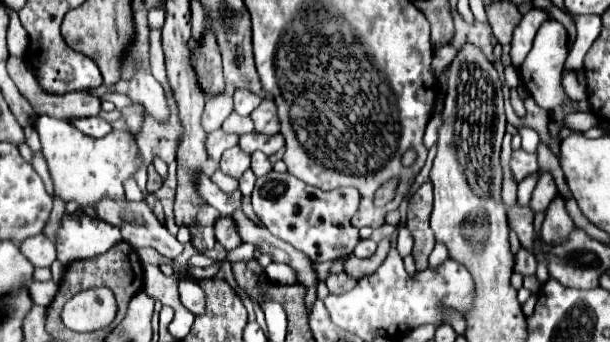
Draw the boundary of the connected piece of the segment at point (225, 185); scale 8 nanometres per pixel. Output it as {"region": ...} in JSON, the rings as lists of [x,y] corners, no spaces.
{"region":[[[216,170],[211,180],[224,192],[233,192],[238,188],[238,180],[223,174],[221,170]]]}

